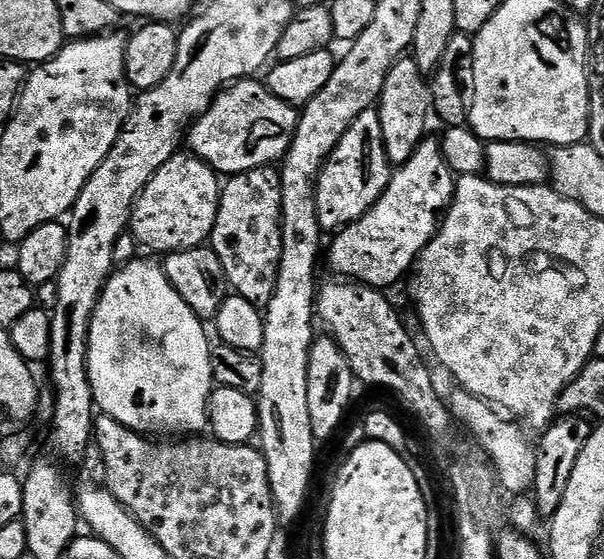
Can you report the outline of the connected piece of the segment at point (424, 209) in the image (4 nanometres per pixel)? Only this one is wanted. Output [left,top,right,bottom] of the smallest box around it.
[325,136,457,292]

